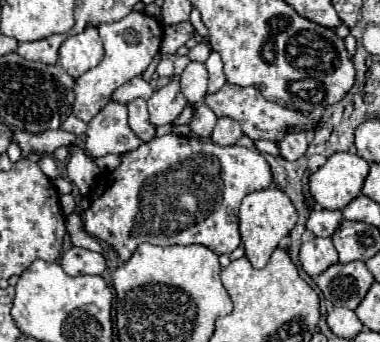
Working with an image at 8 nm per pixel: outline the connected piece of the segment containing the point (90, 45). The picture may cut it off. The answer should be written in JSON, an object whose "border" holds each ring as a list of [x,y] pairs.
{"border":[[[93,25],[85,27],[77,35],[67,37],[59,49],[59,63],[71,77],[79,77],[81,73],[93,69],[101,59],[103,45],[97,27]]]}

